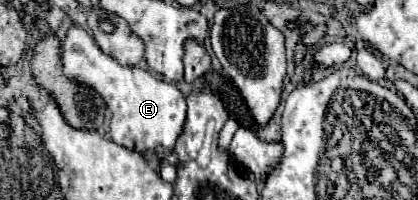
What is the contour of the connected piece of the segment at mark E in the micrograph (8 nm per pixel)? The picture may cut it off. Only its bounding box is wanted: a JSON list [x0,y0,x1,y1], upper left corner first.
[61,23,185,159]

